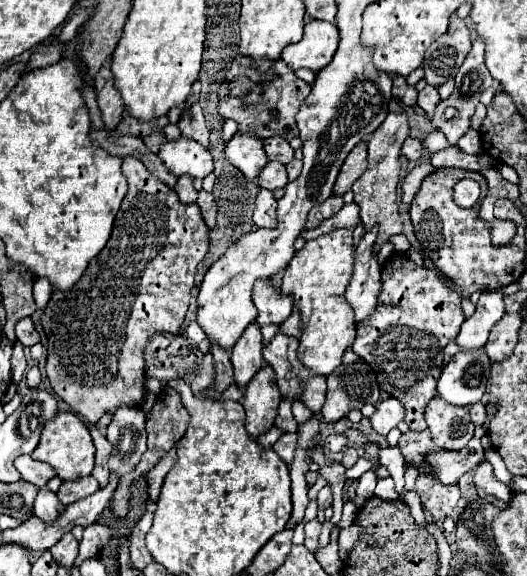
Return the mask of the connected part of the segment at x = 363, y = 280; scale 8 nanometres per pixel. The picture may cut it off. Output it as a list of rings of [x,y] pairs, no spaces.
[[[364,235],[362,241],[358,243],[352,279],[346,287],[346,301],[352,307],[358,323],[374,315],[378,307],[378,297],[382,293],[380,267],[378,267],[376,255],[372,253],[374,241],[376,241],[376,235]]]

